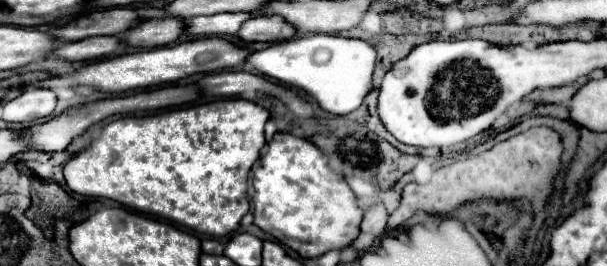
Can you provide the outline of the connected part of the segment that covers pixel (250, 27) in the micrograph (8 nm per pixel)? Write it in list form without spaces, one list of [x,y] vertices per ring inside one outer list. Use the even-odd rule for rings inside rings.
[[[252,17],[248,19],[240,31],[236,33],[238,39],[252,43],[252,41],[284,41],[296,37],[296,31],[282,19],[282,17]]]

